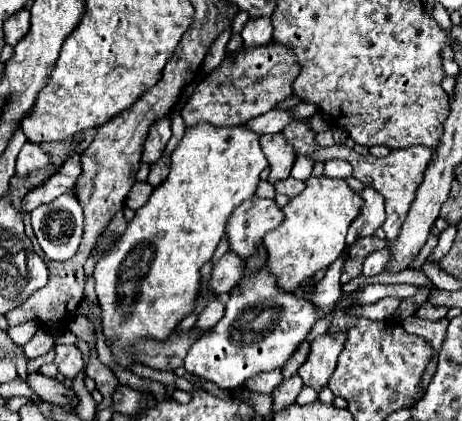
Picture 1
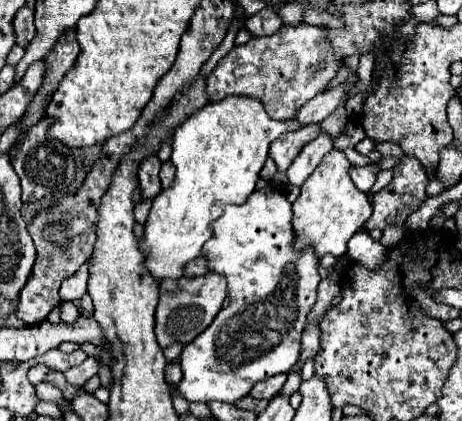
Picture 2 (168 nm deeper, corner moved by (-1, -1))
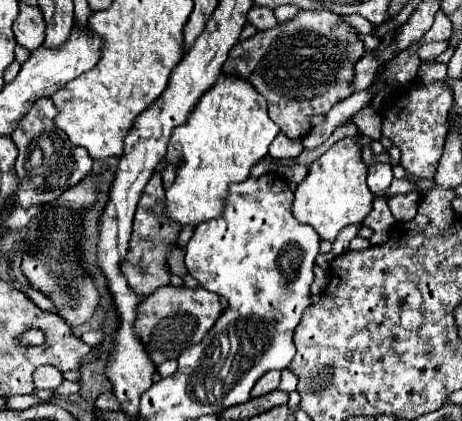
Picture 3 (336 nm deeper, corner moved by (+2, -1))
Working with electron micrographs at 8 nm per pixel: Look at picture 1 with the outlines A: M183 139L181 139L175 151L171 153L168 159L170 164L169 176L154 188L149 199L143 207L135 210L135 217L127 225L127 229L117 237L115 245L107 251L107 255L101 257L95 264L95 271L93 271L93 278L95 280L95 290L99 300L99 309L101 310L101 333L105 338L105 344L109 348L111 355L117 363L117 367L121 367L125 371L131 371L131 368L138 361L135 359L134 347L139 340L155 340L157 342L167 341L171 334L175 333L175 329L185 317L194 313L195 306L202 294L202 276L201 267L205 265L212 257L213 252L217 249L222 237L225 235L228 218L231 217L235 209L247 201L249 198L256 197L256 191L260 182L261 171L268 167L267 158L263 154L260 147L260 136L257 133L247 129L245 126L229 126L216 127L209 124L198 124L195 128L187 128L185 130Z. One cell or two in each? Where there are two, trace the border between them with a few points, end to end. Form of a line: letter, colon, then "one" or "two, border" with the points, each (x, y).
A: one

